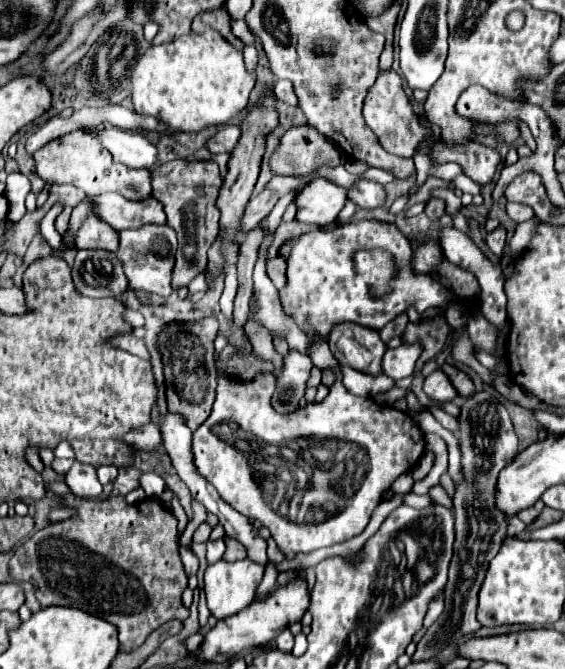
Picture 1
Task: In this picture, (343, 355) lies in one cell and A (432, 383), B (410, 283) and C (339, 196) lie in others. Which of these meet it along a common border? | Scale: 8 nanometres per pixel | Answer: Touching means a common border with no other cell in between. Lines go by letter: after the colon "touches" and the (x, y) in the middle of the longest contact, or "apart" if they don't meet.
A: apart
B: touches (355, 323)
C: apart

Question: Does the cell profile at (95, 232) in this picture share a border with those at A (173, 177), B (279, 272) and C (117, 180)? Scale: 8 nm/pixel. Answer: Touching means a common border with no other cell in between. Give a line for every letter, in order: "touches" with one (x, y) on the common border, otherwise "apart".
A: apart
B: apart
C: apart

